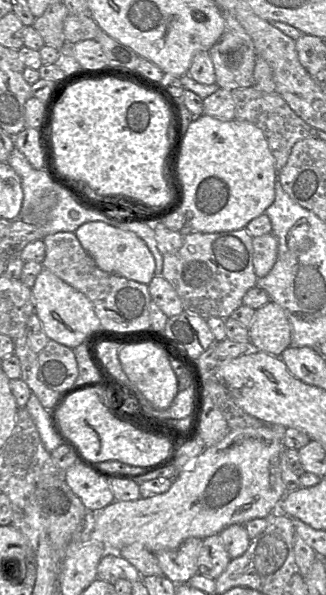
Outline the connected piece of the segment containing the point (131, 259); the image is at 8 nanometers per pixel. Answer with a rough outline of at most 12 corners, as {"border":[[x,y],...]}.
{"border":[[102,221],[74,232],[103,271],[148,285],[155,259],[134,232]]}

